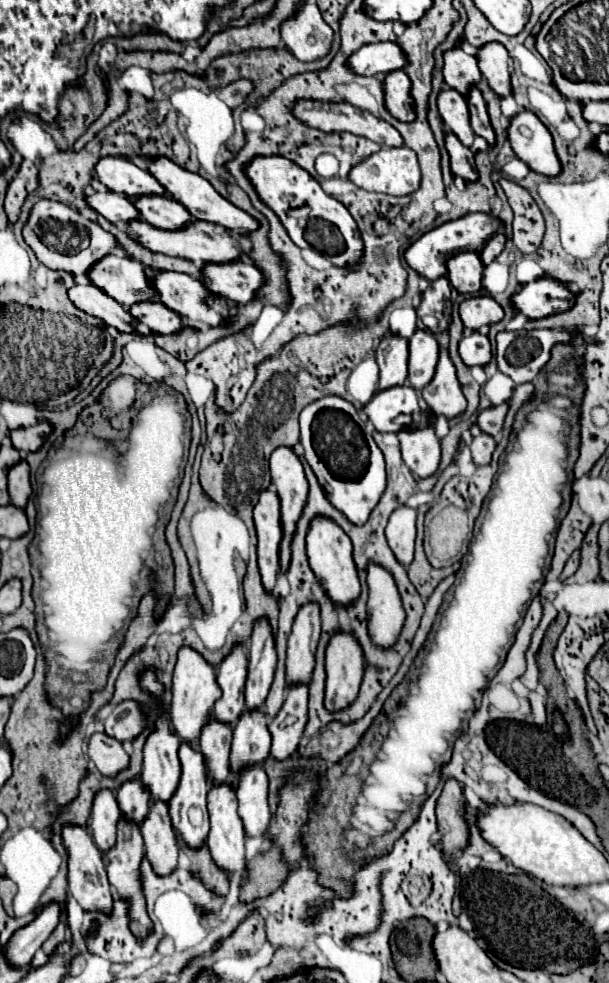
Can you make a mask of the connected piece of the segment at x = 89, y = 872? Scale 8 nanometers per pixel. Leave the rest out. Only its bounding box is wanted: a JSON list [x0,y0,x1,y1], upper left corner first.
[62,824,112,912]

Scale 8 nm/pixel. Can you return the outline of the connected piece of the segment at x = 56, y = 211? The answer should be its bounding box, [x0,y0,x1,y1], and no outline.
[22,200,118,276]

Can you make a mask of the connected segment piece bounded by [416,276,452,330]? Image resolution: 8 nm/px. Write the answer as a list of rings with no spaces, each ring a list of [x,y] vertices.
[[[444,276],[430,282],[430,286],[420,296],[420,304],[416,308],[418,316],[434,314],[434,316],[442,318],[440,330],[444,330],[450,324],[450,320],[448,320],[450,318],[450,292],[452,292],[452,286],[448,284],[448,280]]]

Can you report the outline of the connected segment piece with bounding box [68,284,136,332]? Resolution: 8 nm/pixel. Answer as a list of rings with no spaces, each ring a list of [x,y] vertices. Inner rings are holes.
[[[74,284],[68,290],[68,296],[78,310],[82,310],[94,318],[100,318],[104,324],[114,326],[120,332],[134,332],[132,324],[136,320],[128,314],[128,310],[122,304],[118,304],[116,300],[112,300],[110,296],[100,292],[100,288],[92,286],[92,284],[86,284],[86,286]]]

